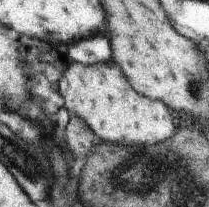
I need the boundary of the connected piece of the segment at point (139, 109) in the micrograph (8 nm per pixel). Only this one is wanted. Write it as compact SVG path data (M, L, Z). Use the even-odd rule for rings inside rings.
M71 62L59 81L58 91L63 97L65 109L71 116L79 117L95 133L97 141L149 147L175 135L176 128L169 107L163 101L153 101L139 95L114 62L95 65Z

